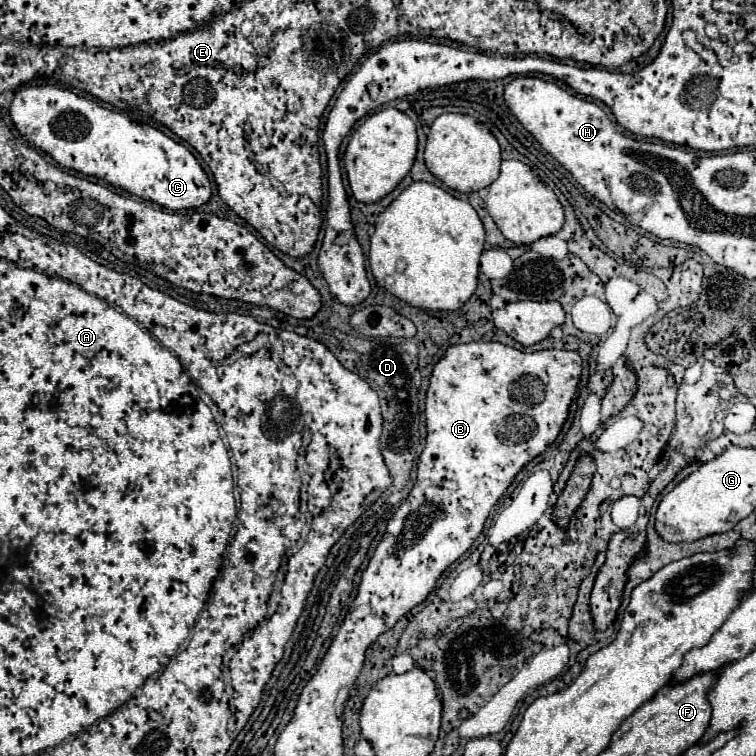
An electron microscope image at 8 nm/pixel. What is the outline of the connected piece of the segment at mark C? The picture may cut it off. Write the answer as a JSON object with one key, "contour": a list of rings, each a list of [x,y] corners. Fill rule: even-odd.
{"contour":[[[29,86],[21,88],[11,104],[11,120],[17,126],[19,134],[35,148],[49,154],[59,166],[77,170],[85,176],[93,176],[105,180],[111,186],[117,186],[141,200],[151,200],[167,210],[183,210],[183,208],[199,208],[211,198],[211,182],[197,158],[189,148],[175,142],[161,130],[133,122],[125,112],[113,112],[99,102],[79,98],[71,90],[63,90],[57,86]]]}

